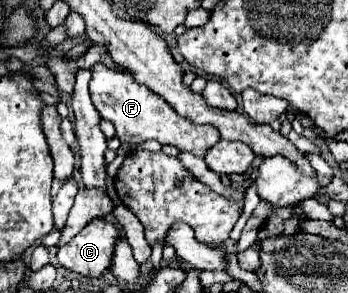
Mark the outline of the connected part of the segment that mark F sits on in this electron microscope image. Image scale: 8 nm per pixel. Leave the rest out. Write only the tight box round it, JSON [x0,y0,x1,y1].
[90,62,220,158]

